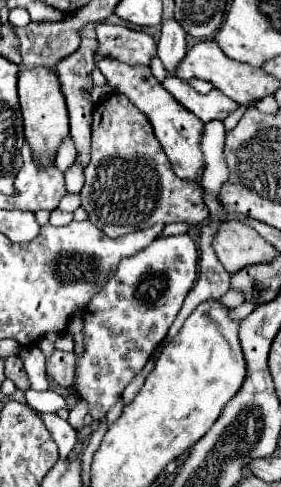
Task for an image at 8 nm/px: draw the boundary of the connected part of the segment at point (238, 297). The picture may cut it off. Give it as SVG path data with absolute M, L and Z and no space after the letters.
M230 289L229 292L222 296L219 300L221 300L221 303L225 304L225 306L234 308L244 303L245 295L242 292Z

